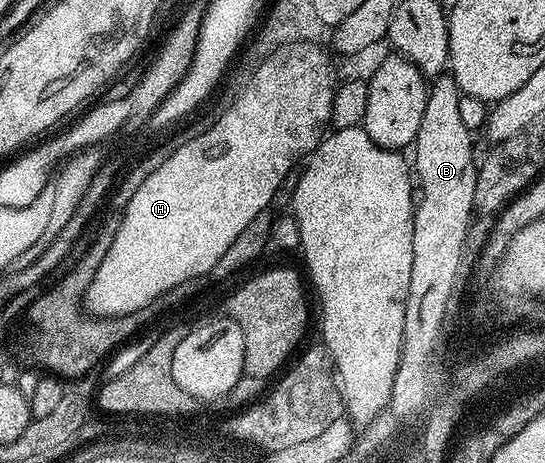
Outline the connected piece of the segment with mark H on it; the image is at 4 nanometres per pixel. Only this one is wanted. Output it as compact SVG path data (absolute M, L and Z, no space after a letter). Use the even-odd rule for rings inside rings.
M281 49L279 58L271 59L262 68L250 94L218 127L210 129L206 137L173 148L145 174L147 177L139 183L138 190L136 185L129 194L126 202L130 202L121 210L123 223L86 291L86 313L95 318L126 316L148 308L177 284L205 278L212 272L220 257L231 252L248 223L273 206L278 188L290 172L295 172L294 164L309 158L322 141L330 125L336 88L331 59L329 52L319 55L318 49Z

